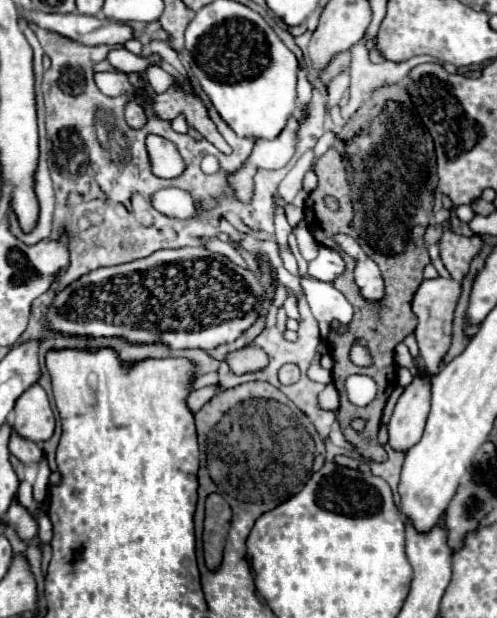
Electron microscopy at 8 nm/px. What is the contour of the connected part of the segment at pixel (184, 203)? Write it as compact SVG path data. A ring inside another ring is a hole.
M163 188L153 194L153 206L173 218L191 218L195 214L193 198L177 188Z

